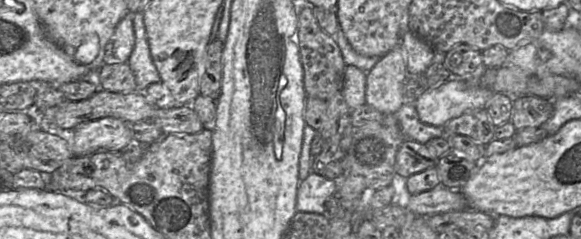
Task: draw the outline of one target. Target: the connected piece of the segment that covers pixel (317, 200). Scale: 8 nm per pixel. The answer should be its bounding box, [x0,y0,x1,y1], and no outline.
[296,172,339,214]

